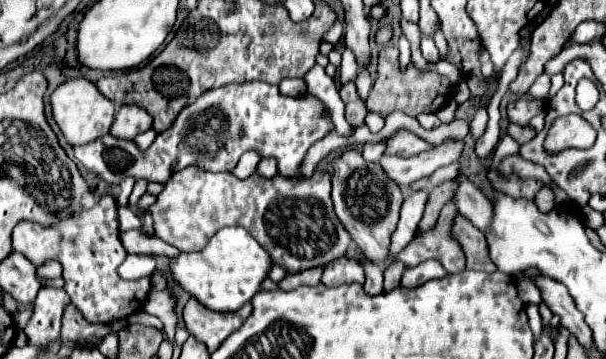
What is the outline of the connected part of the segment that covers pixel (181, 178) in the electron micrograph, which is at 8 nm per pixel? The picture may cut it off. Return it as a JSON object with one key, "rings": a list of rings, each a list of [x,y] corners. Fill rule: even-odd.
{"rings":[[[186,167],[166,183],[164,191],[158,195],[158,201],[150,207],[154,217],[154,233],[162,241],[178,247],[180,251],[198,251],[204,249],[206,243],[218,229],[228,225],[244,227],[272,257],[276,265],[286,269],[286,273],[300,273],[310,267],[322,267],[330,263],[334,257],[346,253],[350,235],[342,229],[336,219],[330,201],[330,173],[316,171],[312,177],[282,177],[276,175],[272,179],[252,175],[248,179],[238,179],[232,173],[210,173],[194,167]]]}

